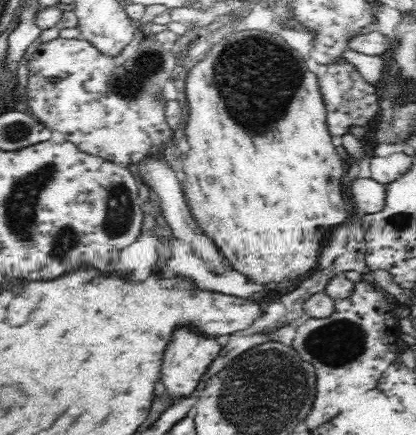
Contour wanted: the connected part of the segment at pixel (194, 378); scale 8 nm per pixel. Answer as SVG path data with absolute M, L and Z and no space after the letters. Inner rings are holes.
M192 324L178 325L174 329L172 339L170 339L170 343L166 347L166 353L164 353L164 361L162 361L164 385L166 385L167 393L174 399L188 397L196 391L208 364L216 359L219 351L223 348L216 339L216 336L198 332Z

